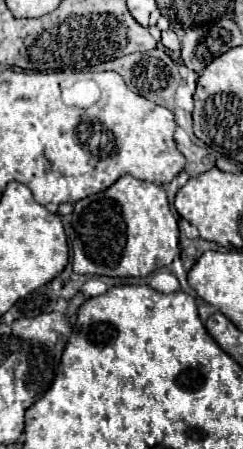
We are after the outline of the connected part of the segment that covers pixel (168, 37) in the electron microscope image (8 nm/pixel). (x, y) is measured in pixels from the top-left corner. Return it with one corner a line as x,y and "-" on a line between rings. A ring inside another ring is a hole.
172,29
161,32
161,42
170,51
178,51
181,48
181,41

